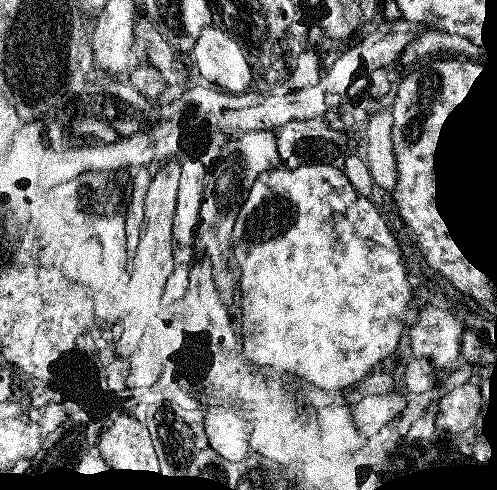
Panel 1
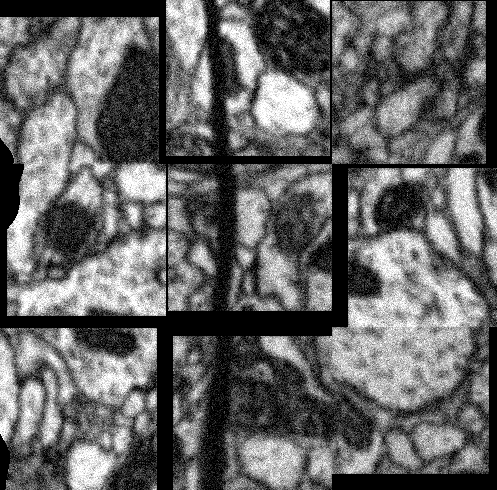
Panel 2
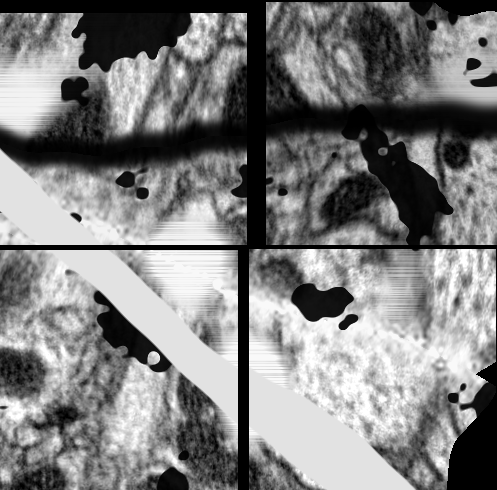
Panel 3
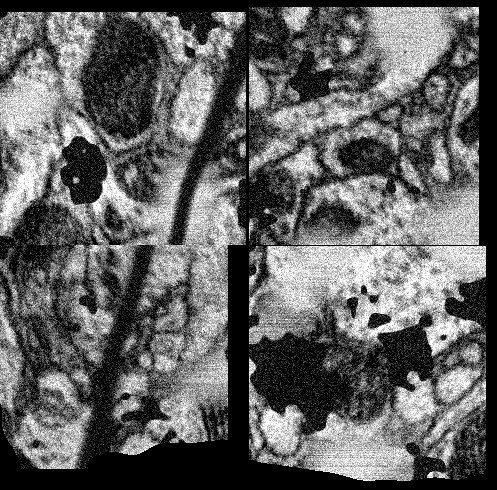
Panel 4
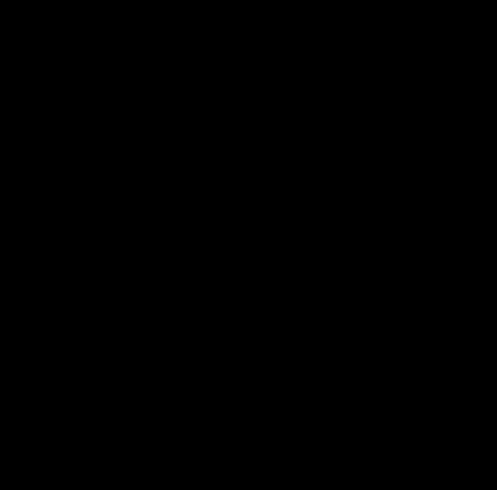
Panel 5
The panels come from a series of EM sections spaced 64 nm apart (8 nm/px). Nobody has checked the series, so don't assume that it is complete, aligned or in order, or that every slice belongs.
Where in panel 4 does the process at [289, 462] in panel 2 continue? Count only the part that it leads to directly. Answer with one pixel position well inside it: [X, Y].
[281, 426]

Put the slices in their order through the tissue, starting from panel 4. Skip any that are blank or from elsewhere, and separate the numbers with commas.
4, 1, 2, 3

